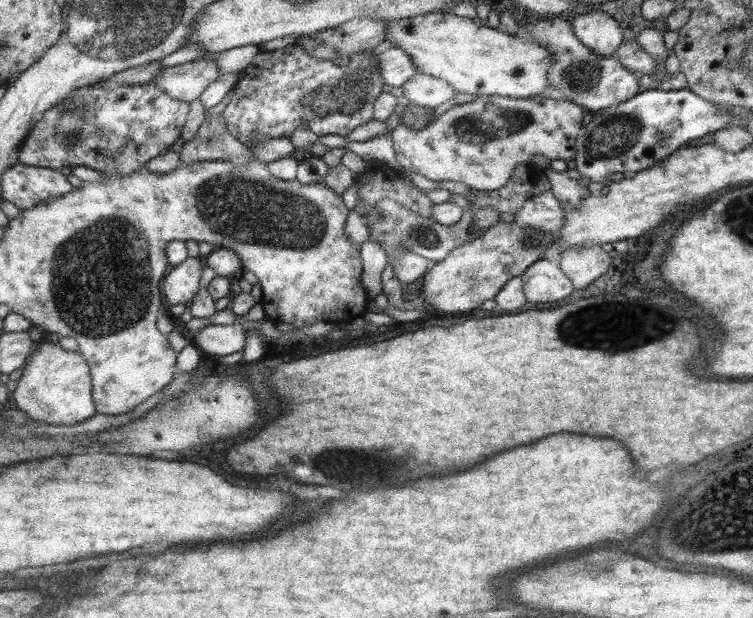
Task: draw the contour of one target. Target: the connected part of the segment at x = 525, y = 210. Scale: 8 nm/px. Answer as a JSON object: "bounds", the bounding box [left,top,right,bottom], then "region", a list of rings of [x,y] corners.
{"bounds":[513,191,563,232],"region":[[[545,191],[529,197],[513,221],[537,232],[556,232],[563,224],[562,208],[551,191]]]}

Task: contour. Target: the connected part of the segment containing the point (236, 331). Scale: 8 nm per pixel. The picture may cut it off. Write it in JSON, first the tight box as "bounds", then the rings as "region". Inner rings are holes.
{"bounds":[191,321,245,356],"region":[[[237,321],[228,325],[212,324],[192,331],[191,343],[195,344],[203,354],[229,356],[241,351],[244,345],[245,330]]]}

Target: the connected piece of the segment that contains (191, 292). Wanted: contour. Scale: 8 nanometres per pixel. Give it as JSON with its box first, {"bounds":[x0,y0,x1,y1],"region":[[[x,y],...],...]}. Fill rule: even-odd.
{"bounds":[162,257,204,304],"region":[[[186,257],[185,262],[173,267],[163,281],[162,291],[165,303],[189,304],[200,292],[204,269],[203,262],[197,257]]]}

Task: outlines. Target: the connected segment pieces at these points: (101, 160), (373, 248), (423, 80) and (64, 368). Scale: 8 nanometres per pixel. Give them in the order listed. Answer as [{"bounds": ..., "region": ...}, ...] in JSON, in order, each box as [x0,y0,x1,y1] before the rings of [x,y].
[{"bounds":[19,83,192,176],"region":[[[99,83],[74,90],[63,101],[50,108],[32,128],[19,153],[20,162],[29,166],[60,169],[86,166],[97,171],[109,171],[119,176],[140,171],[147,162],[163,154],[181,138],[192,103],[173,98],[155,83],[123,85],[107,90]]]},{"bounds":[361,240,388,298],"region":[[[372,240],[364,241],[361,244],[361,284],[365,294],[370,298],[381,294],[381,272],[388,268],[386,254]]]},{"bounds":[400,72,455,109],"region":[[[418,72],[407,78],[400,87],[403,98],[411,104],[430,109],[443,104],[455,93],[444,80]]]},{"bounds":[13,343,97,425],"region":[[[41,343],[28,359],[19,378],[18,386],[13,392],[17,408],[24,410],[33,421],[45,421],[52,425],[78,425],[88,421],[97,414],[93,392],[92,368],[87,359],[78,351],[69,351],[59,343]]]}]

